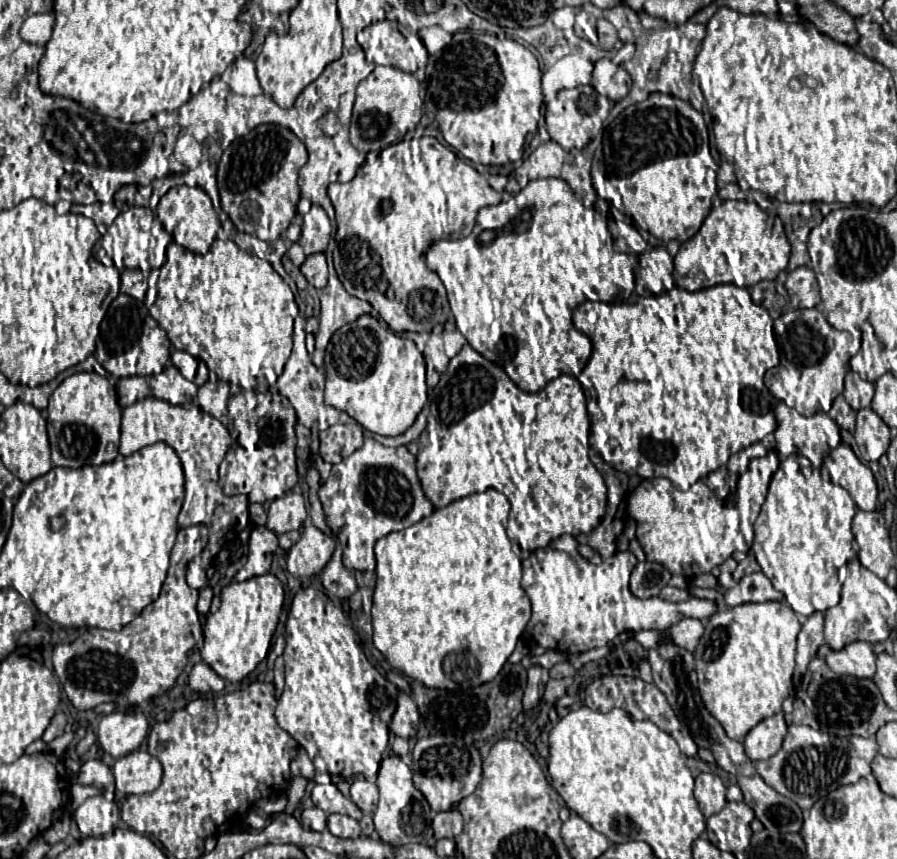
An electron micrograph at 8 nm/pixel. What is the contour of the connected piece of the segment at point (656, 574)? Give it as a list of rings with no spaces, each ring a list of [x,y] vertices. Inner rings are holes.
[[[640,562],[630,576],[630,590],[638,598],[658,596],[664,586],[668,586],[672,574],[658,562]]]

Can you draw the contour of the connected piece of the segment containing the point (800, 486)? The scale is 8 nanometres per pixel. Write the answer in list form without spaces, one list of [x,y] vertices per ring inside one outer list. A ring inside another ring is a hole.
[[[792,454],[780,462],[780,468],[772,476],[770,490],[760,510],[760,516],[754,522],[752,552],[762,572],[770,578],[772,586],[784,594],[786,602],[792,606],[794,612],[810,616],[814,612],[826,612],[828,608],[840,602],[842,584],[838,582],[838,568],[856,557],[856,552],[852,548],[854,534],[850,530],[854,514],[856,514],[856,504],[852,496],[842,486],[824,482],[820,478],[820,470],[812,468],[808,458]]]

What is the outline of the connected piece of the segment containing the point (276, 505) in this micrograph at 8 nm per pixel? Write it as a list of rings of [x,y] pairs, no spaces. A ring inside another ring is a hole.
[[[290,492],[282,498],[276,498],[270,504],[266,528],[270,528],[276,534],[290,532],[290,530],[300,530],[306,516],[308,516],[308,512],[306,512],[304,496]]]

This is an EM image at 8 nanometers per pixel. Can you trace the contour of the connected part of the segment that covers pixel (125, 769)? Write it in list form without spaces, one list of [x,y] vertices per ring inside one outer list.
[[[136,750],[128,756],[122,756],[112,766],[116,790],[124,796],[130,794],[146,794],[160,786],[162,766],[148,752]]]

